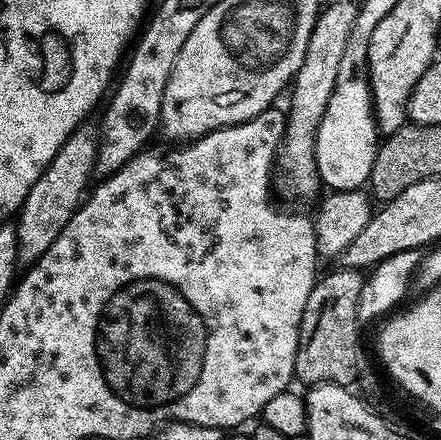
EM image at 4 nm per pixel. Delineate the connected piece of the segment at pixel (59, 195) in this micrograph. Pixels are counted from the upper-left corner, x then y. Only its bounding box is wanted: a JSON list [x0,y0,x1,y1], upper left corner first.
[16,126,98,266]

